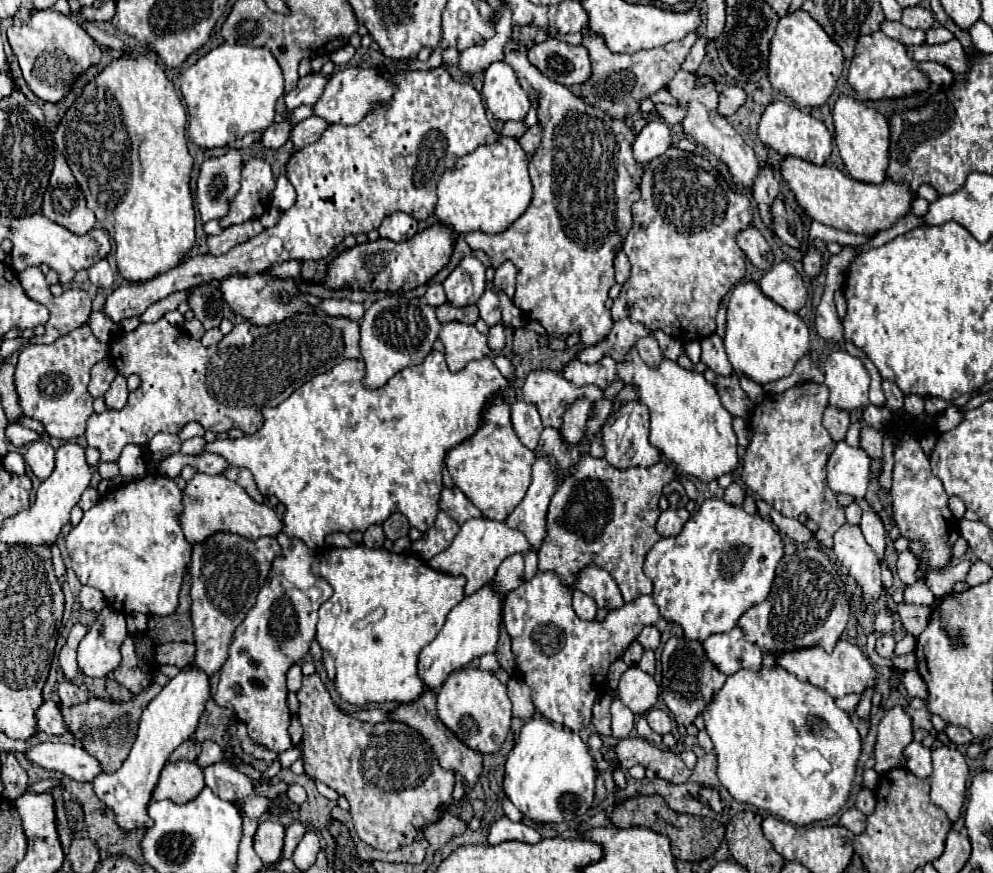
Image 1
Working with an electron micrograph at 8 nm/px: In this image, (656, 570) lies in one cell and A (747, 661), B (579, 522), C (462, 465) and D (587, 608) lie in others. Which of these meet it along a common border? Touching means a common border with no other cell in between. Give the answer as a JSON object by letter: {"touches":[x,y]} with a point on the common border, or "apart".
{"A":{"touches":[719,633]},"B":{"touches":[644,564]},"C":"apart","D":"apart"}

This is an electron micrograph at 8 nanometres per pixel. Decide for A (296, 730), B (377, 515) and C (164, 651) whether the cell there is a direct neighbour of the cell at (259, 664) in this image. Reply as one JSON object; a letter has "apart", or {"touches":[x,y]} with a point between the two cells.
{"A":{"touches":[288,731]},"B":{"touches":[299,539]},"C":"apart"}

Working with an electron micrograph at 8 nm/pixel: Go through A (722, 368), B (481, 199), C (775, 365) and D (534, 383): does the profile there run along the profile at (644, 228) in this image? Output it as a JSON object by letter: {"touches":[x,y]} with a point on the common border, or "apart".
{"A":{"touches":[707,337]},"B":"apart","C":{"touches":[734,286]},"D":"apart"}

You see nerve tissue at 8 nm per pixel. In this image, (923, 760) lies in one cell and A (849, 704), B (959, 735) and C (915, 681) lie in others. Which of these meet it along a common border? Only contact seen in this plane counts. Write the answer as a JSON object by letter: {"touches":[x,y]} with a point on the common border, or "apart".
{"A":"apart","B":"apart","C":"apart"}

